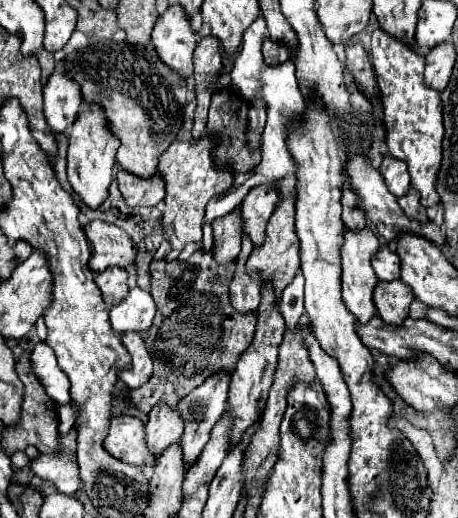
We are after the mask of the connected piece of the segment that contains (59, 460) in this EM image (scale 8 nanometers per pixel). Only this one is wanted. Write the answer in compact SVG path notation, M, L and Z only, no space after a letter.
M76 431L60 439L60 455L38 455L30 461L30 469L44 481L52 481L64 495L74 495L80 485L76 465Z

